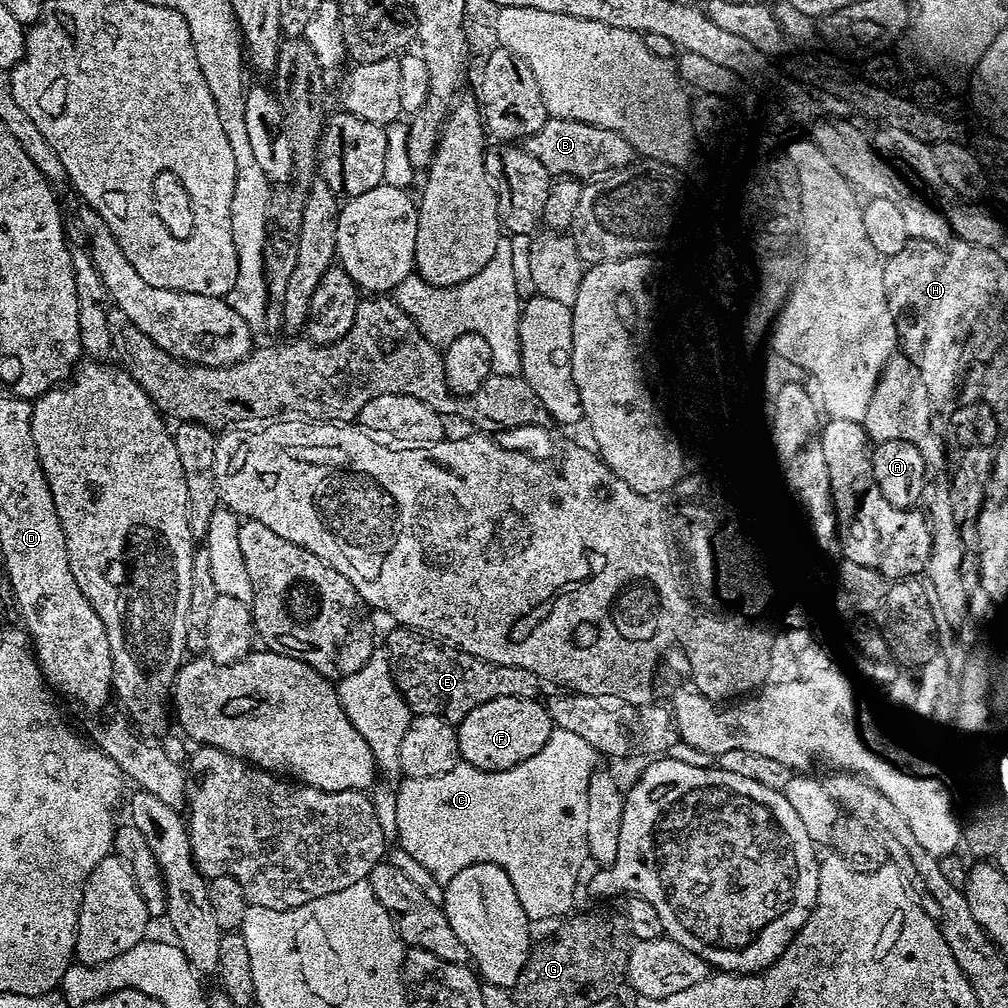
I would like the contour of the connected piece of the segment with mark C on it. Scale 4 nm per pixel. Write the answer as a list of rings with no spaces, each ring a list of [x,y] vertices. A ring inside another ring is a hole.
[[[553,727],[550,738],[546,738],[546,746],[542,746],[542,750],[538,750],[538,754],[534,754],[534,758],[526,758],[526,762],[518,762],[518,766],[514,766],[510,770],[483,772],[480,768],[461,762],[454,766],[454,770],[446,770],[446,774],[434,774],[430,778],[401,779],[400,789],[396,792],[396,836],[400,839],[405,854],[414,863],[421,864],[437,880],[437,885],[443,886],[447,884],[451,873],[462,870],[471,864],[481,864],[482,862],[497,864],[502,866],[502,870],[506,870],[510,882],[514,882],[518,902],[522,902],[522,910],[526,910],[529,921],[555,921],[557,917],[569,915],[567,907],[571,895],[572,881],[577,881],[584,868],[582,867],[584,860],[589,859],[588,831],[586,830],[586,818],[588,817],[586,814],[586,794],[593,775],[598,768],[596,759],[598,759],[596,748],[590,746],[590,742],[586,742],[586,738],[572,733],[571,730]]]

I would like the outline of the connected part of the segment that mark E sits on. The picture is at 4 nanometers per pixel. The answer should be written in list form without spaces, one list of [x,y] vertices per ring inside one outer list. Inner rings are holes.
[[[396,626],[393,629],[386,649],[388,664],[392,668],[396,689],[417,716],[437,716],[456,726],[466,714],[470,714],[470,710],[474,710],[474,706],[482,706],[482,702],[494,698],[534,700],[541,695],[542,681],[530,670],[490,664],[410,628]]]

